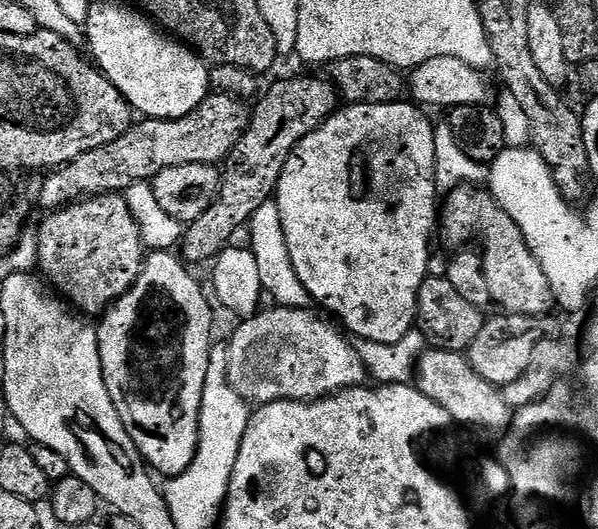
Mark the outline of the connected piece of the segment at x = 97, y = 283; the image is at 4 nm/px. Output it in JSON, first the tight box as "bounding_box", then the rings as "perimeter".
{"bounding_box":[36,193,146,316],"perimeter":[[[120,193],[94,195],[69,203],[67,207],[61,207],[45,215],[48,216],[45,217],[44,224],[41,225],[36,235],[36,261],[39,274],[77,312],[85,316],[103,316],[104,312],[113,303],[118,302],[134,285],[138,273],[144,267],[146,258],[144,241],[128,208],[127,198]]]}

